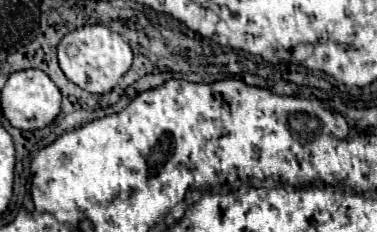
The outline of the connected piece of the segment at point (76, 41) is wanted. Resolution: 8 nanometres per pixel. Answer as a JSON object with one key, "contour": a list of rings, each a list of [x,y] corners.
{"contour":[[[88,25],[88,27],[80,27],[80,29],[68,33],[60,41],[58,61],[60,61],[60,69],[72,83],[76,83],[78,87],[82,87],[88,93],[102,95],[102,93],[112,91],[118,85],[118,81],[122,79],[122,75],[130,69],[132,49],[122,35],[110,31],[108,27]]]}

